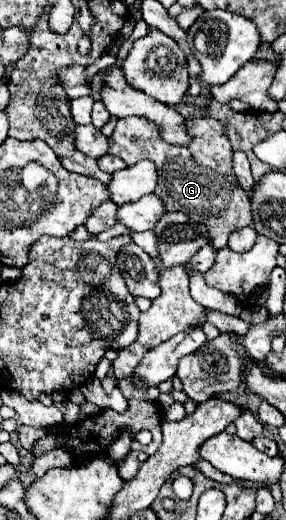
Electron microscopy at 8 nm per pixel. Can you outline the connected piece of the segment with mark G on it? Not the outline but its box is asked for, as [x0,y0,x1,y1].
[110,116,252,248]

